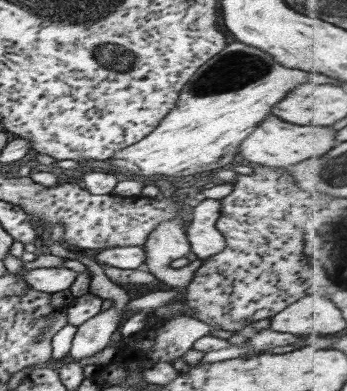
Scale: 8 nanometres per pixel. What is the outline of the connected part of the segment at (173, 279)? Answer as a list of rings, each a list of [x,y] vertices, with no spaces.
[[[173,216],[169,220],[157,222],[141,248],[145,250],[143,269],[173,291],[183,292],[187,283],[193,279],[195,269],[199,267],[199,258],[190,262],[189,266],[177,269],[169,267],[171,261],[190,252],[181,216]]]

